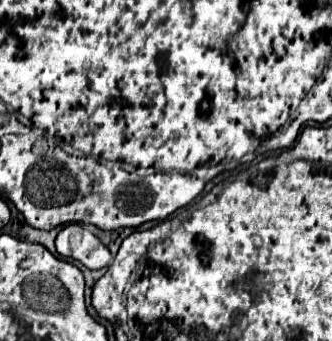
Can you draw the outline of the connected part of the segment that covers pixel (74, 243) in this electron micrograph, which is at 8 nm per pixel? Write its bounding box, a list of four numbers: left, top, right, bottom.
[57,223,111,269]

